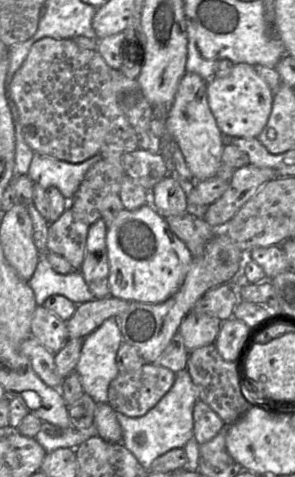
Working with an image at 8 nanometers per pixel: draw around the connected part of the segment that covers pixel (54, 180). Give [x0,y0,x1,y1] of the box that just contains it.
[27,153,101,201]

